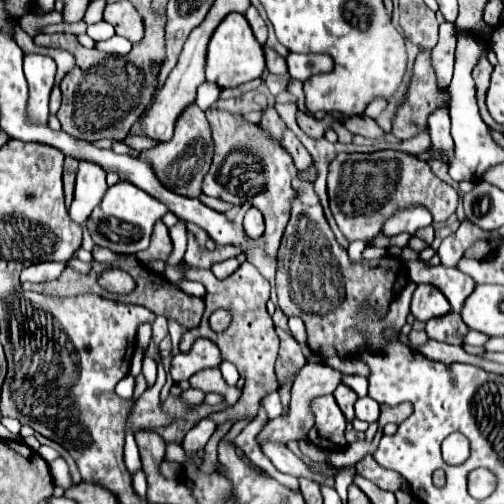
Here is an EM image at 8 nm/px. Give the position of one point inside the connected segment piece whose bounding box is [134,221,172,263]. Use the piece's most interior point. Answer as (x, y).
(160, 247)

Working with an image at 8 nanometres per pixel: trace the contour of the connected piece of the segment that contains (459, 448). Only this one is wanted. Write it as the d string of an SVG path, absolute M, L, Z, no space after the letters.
M452 433L441 444L441 453L446 463L464 463L470 457L468 441L462 433Z

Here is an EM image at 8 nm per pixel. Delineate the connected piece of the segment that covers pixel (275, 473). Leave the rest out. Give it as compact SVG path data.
M260 409L258 417L256 417L250 425L246 425L246 427L242 429L242 433L233 440L233 443L237 447L240 447L240 449L250 457L250 461L252 461L254 465L258 465L260 469L264 469L266 473L270 473L270 477L274 477L274 479L276 479L276 481L280 481L282 485L290 487L290 491L300 493L298 479L296 479L296 477L292 477L292 475L284 475L284 473L280 473L280 471L270 463L270 459L262 453L260 445L256 443L256 435L260 433L260 429L264 427L264 423L266 423L266 421L268 421L266 411L264 411L264 409Z

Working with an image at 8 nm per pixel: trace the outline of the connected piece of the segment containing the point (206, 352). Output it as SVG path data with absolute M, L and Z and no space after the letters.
M196 339L188 353L178 353L172 357L170 375L176 381L190 379L194 373L208 369L208 367L220 367L222 355L220 349L210 339Z

